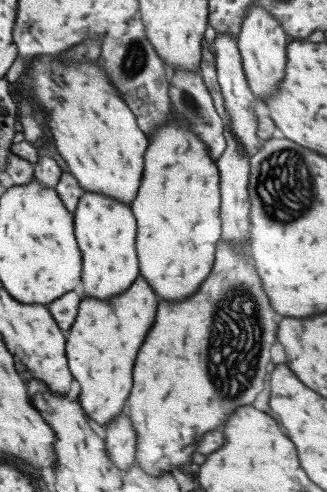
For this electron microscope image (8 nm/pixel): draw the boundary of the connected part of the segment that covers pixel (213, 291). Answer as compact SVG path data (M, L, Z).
M218 242L214 266L200 290L180 304L158 304L154 324L142 342L132 367L132 390L126 400L125 413L135 435L134 461L148 476L172 472L172 468L188 472L192 452L196 452L202 434L220 429L238 406L246 406L262 390L269 367L270 346L274 342L274 312L262 292L260 280L250 266L250 256L236 256L224 242Z

